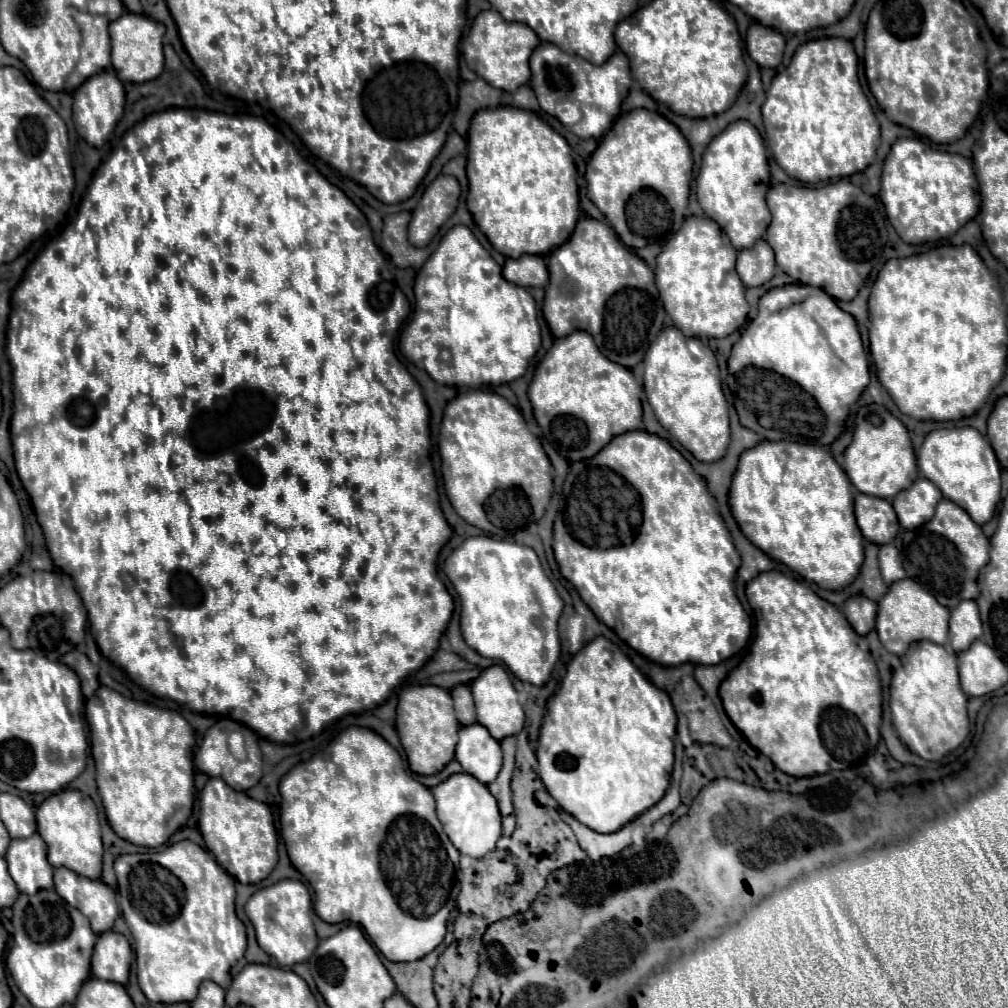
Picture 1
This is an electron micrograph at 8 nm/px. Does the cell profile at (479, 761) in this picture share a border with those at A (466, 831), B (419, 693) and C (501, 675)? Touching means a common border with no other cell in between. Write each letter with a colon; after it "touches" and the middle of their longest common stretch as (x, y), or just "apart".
A: touches (474, 777)
B: touches (456, 743)
C: touches (488, 730)

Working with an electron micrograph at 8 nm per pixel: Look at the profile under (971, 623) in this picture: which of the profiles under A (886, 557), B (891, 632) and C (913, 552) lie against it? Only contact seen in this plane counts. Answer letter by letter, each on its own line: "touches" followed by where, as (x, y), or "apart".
A: apart
B: touches (947, 628)
C: touches (962, 601)

